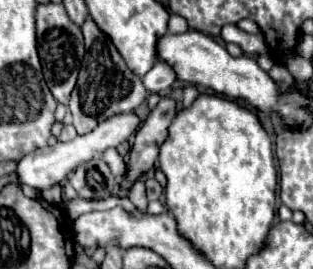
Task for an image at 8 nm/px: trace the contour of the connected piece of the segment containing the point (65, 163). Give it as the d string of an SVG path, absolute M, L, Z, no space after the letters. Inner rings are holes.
M127 113L127 115L115 115L115 117L109 117L107 121L103 121L97 129L93 129L91 133L87 135L79 135L75 137L73 141L67 141L67 143L55 143L55 145L47 145L47 147L41 147L41 149L35 149L33 153L25 155L19 165L17 165L17 175L19 175L19 183L25 183L37 191L45 191L49 189L51 185L55 183L61 183L67 173L71 173L73 169L77 169L79 165L91 161L93 157L99 157L105 149L109 147L117 147L119 143L127 141L131 133L137 131L139 127L139 117L135 113Z

